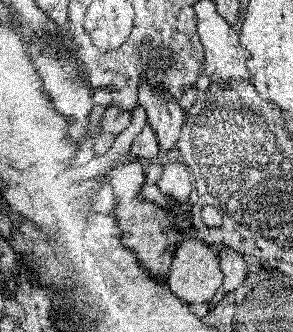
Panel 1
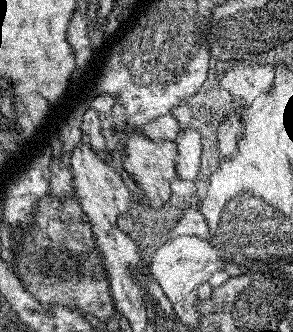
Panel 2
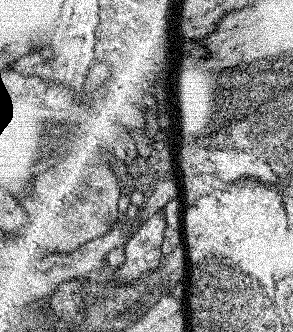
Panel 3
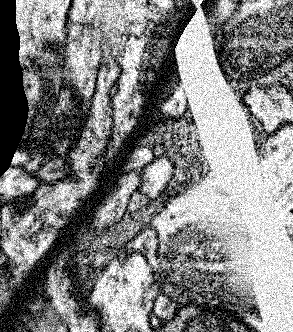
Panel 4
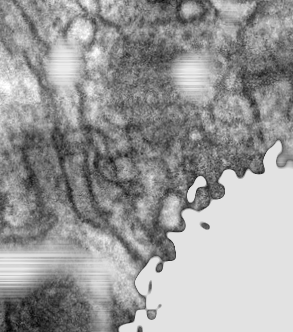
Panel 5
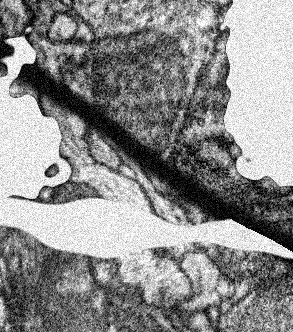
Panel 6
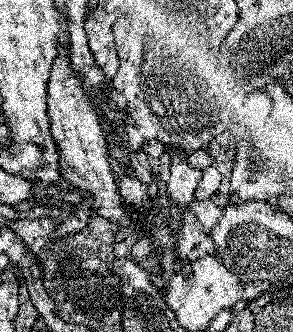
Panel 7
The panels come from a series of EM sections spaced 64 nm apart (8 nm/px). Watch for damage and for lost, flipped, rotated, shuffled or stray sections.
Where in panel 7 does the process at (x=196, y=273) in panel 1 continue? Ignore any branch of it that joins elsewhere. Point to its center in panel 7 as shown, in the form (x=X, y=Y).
(x=197, y=303)

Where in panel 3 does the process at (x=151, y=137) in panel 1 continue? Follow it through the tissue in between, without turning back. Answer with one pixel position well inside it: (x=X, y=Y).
(x=123, y=144)

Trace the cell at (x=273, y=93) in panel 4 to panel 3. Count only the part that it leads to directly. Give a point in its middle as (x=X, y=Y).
(x=233, y=163)

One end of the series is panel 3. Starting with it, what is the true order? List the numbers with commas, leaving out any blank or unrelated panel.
3, 4, 2, 7, 6, 5, 1

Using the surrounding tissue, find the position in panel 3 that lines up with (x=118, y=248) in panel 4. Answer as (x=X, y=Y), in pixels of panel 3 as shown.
(x=165, y=281)

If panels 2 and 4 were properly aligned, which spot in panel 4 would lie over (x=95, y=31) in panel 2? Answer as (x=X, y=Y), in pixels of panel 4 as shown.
(x=87, y=33)

